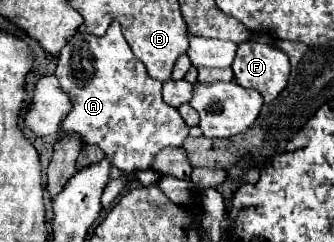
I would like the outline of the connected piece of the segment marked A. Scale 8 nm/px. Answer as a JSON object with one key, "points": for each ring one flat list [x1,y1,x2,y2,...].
{"points":[[112,22,104,36,90,36,84,28,78,28,78,32,60,50,54,74,60,80,60,86,64,86,64,90,68,90,72,98,72,110,62,122,62,132,78,132,84,144,100,146,112,160,112,164,124,174,130,174,136,168,150,168,154,156,162,148,182,146,188,138,190,126,184,122,176,108,168,106,162,100,162,82,148,76,144,64,132,54,118,22]]}

